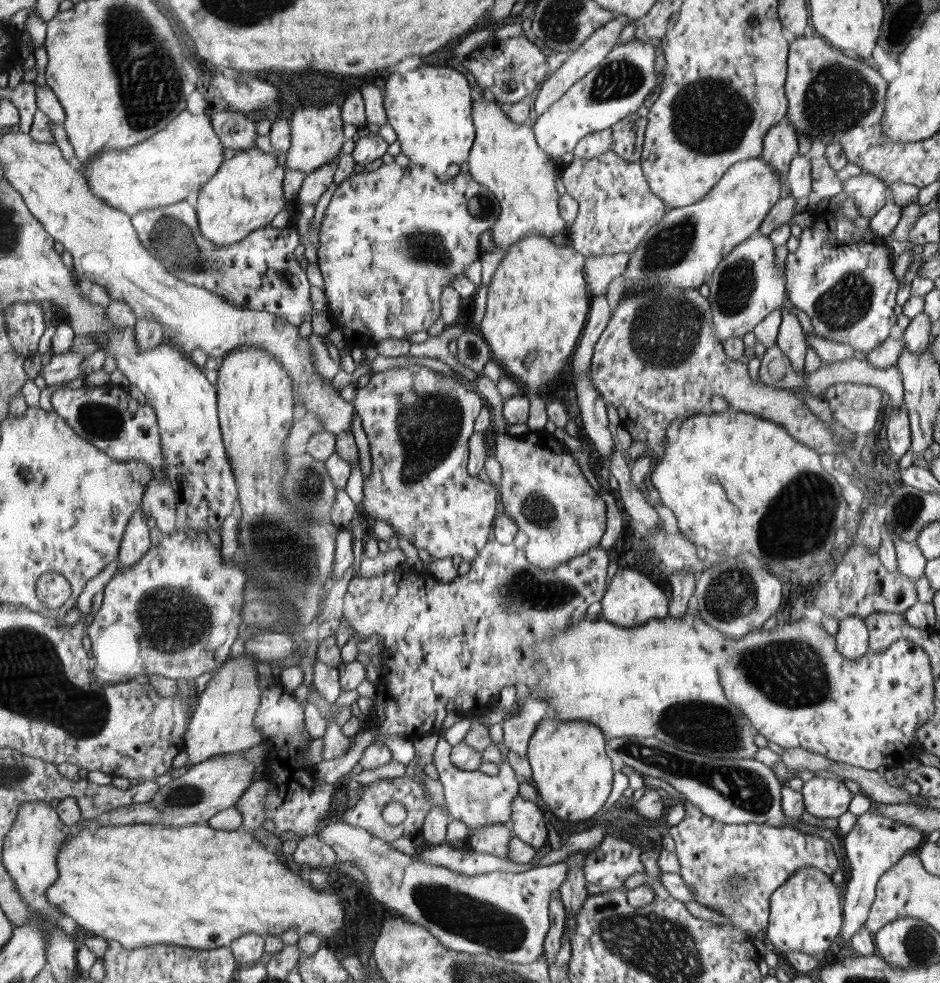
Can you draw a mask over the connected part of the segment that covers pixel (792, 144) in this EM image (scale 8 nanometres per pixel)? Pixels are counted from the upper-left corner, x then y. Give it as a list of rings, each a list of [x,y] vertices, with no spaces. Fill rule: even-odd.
[[[783,118],[767,133],[760,157],[784,177],[796,155],[798,155],[798,132],[790,120]]]

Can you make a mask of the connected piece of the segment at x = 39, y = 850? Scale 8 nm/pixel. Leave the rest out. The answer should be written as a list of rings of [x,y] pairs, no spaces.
[[[26,802],[12,827],[6,834],[1,859],[21,894],[20,900],[32,908],[46,908],[45,892],[58,878],[57,854],[72,834],[70,825],[62,821],[52,806],[44,802]]]

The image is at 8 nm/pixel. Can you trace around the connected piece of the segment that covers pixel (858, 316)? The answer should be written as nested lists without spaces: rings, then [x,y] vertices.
[[[839,204],[832,205],[822,213],[817,212],[813,226],[802,231],[797,250],[788,253],[785,260],[785,286],[791,305],[808,315],[816,335],[868,353],[896,330],[898,318],[894,307],[897,305],[898,279],[892,271],[891,252],[884,238],[870,227],[861,229],[852,219],[838,215],[838,207]]]

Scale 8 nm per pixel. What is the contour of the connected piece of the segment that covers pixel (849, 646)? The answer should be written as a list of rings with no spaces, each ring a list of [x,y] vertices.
[[[850,615],[839,622],[839,630],[835,635],[838,652],[853,661],[859,659],[869,650],[869,632],[865,619],[858,615]]]

